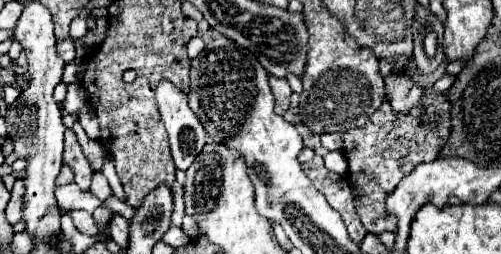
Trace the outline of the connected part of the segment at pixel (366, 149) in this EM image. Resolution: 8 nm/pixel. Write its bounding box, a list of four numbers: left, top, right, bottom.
[342,97,450,233]

